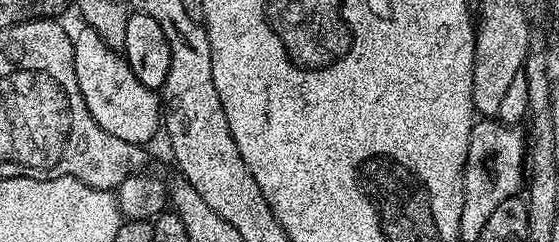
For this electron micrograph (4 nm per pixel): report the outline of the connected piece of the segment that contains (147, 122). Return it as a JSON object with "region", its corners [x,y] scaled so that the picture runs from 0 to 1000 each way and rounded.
{"region":[[[156,107],[143,116],[145,132],[131,145],[131,231],[134,236],[134,318],[141,331],[141,376],[148,384],[148,417],[170,483],[177,533],[191,533],[199,566],[213,566],[213,583],[227,583],[247,599],[267,599],[267,587],[279,566],[281,541],[292,525],[292,426],[283,380],[263,368],[242,302],[234,302],[234,269],[227,269],[222,223],[211,219],[204,198],[195,194],[170,136],[170,120]]]}

